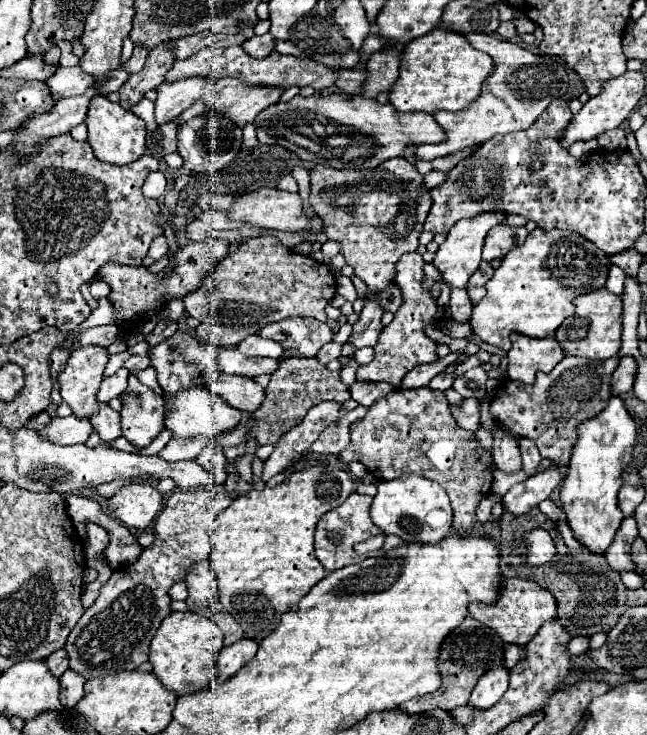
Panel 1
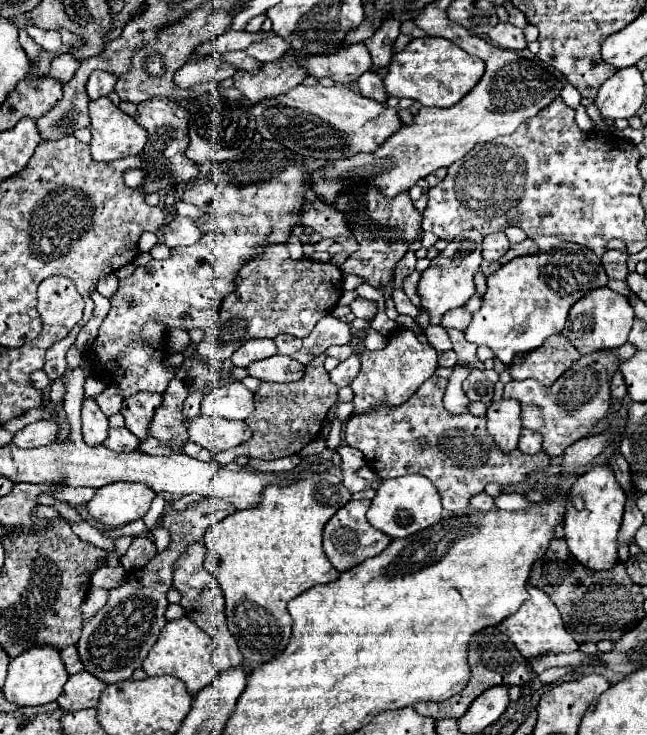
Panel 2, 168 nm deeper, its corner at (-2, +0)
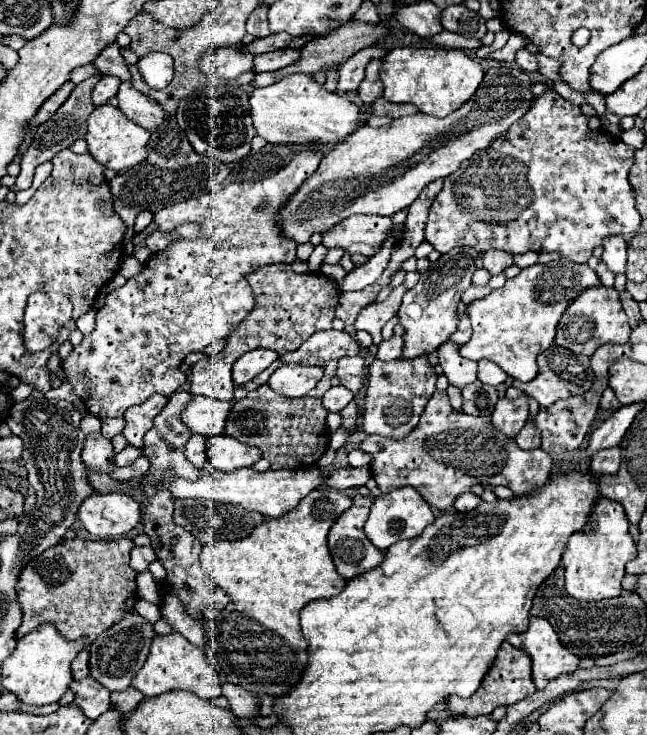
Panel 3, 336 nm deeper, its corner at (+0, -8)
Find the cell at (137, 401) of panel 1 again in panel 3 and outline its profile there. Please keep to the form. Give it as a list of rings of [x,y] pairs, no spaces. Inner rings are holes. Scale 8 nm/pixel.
[[[151,396],[147,402],[139,404],[139,406],[131,406],[125,412],[125,430],[123,436],[127,438],[127,442],[131,446],[143,448],[143,436],[145,432],[153,426],[153,418],[163,410],[163,406],[167,404],[165,396]]]

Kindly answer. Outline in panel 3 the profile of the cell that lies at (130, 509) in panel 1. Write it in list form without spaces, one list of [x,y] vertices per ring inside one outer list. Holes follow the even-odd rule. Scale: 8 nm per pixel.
[[[123,492],[91,494],[79,508],[79,520],[97,538],[119,538],[141,522],[141,506]]]

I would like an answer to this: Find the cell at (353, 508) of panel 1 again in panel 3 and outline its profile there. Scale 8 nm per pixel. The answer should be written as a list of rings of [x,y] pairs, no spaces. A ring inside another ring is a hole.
[[[351,506],[337,518],[337,522],[329,530],[329,552],[337,572],[345,580],[383,562],[383,552],[375,548],[363,532],[367,516],[369,508]]]

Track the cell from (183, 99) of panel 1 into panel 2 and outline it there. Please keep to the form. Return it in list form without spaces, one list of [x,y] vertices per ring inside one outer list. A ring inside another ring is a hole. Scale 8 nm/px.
[[[209,54],[209,56],[201,56],[199,60],[187,62],[181,70],[177,70],[177,74],[175,74],[175,86],[189,88],[189,86],[207,82],[207,80],[221,82],[225,78],[231,78],[235,72],[237,72],[237,68],[227,64],[223,60],[223,56]]]

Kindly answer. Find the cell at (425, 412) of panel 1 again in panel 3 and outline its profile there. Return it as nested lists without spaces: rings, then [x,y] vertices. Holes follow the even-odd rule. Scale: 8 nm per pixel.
[[[437,390],[429,398],[423,416],[421,424],[401,440],[373,434],[359,444],[359,450],[367,452],[373,460],[371,472],[383,494],[401,486],[413,486],[433,508],[449,512],[457,496],[471,492],[477,484],[507,486],[517,496],[525,496],[545,486],[551,476],[553,462],[545,450],[535,448],[533,452],[523,452],[515,440],[501,436],[489,418],[455,412],[449,404],[447,390]]]

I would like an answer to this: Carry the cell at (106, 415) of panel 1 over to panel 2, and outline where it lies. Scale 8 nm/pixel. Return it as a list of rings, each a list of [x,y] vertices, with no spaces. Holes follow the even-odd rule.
[[[111,428],[103,446],[113,452],[133,452],[137,450],[139,440],[127,428]]]

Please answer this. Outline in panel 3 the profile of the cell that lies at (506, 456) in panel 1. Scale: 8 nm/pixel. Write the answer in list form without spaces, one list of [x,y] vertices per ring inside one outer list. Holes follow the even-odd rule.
[[[525,396],[515,400],[501,398],[491,414],[493,428],[503,432],[507,438],[515,438],[527,420],[529,420],[529,406]]]

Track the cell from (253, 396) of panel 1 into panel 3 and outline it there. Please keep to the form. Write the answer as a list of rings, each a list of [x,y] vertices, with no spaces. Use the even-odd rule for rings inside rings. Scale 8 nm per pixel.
[[[195,396],[185,408],[183,418],[185,418],[185,424],[191,428],[191,432],[203,434],[203,436],[217,436],[217,434],[223,434],[225,422],[233,406],[235,406],[235,400],[223,402],[215,398]]]

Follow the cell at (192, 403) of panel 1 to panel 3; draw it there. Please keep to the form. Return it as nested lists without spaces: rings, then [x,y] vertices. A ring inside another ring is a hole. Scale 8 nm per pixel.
[[[221,434],[207,438],[207,462],[215,470],[231,472],[237,468],[253,466],[261,458],[261,450],[241,444],[237,438]]]

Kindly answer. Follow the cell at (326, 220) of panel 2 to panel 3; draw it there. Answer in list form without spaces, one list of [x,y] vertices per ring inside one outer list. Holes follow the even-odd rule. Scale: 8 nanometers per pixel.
[[[353,214],[343,222],[335,224],[329,232],[323,232],[321,236],[323,246],[327,248],[343,248],[349,254],[357,252],[369,258],[383,244],[389,228],[391,228],[389,216]]]

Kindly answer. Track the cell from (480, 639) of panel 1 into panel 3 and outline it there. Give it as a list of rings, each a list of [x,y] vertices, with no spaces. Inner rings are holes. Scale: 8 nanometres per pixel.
[[[503,642],[495,662],[489,666],[481,686],[477,688],[477,692],[471,698],[453,698],[445,702],[445,710],[451,712],[453,716],[463,716],[463,718],[473,718],[473,716],[481,716],[481,714],[491,714],[497,706],[509,706],[517,700],[523,700],[525,696],[531,696],[535,692],[535,684],[531,680],[531,664],[529,664],[529,656],[525,656],[525,652],[521,652],[519,648],[513,648],[509,642]]]

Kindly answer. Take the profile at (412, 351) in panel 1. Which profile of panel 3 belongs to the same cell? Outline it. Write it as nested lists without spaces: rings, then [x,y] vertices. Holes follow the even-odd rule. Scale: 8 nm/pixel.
[[[427,356],[417,358],[397,358],[397,360],[373,360],[367,368],[367,386],[363,396],[363,424],[361,428],[367,434],[379,434],[379,436],[393,436],[401,438],[407,436],[419,422],[419,416],[429,400],[429,396],[435,392],[435,380],[437,374],[433,366],[429,364]]]

